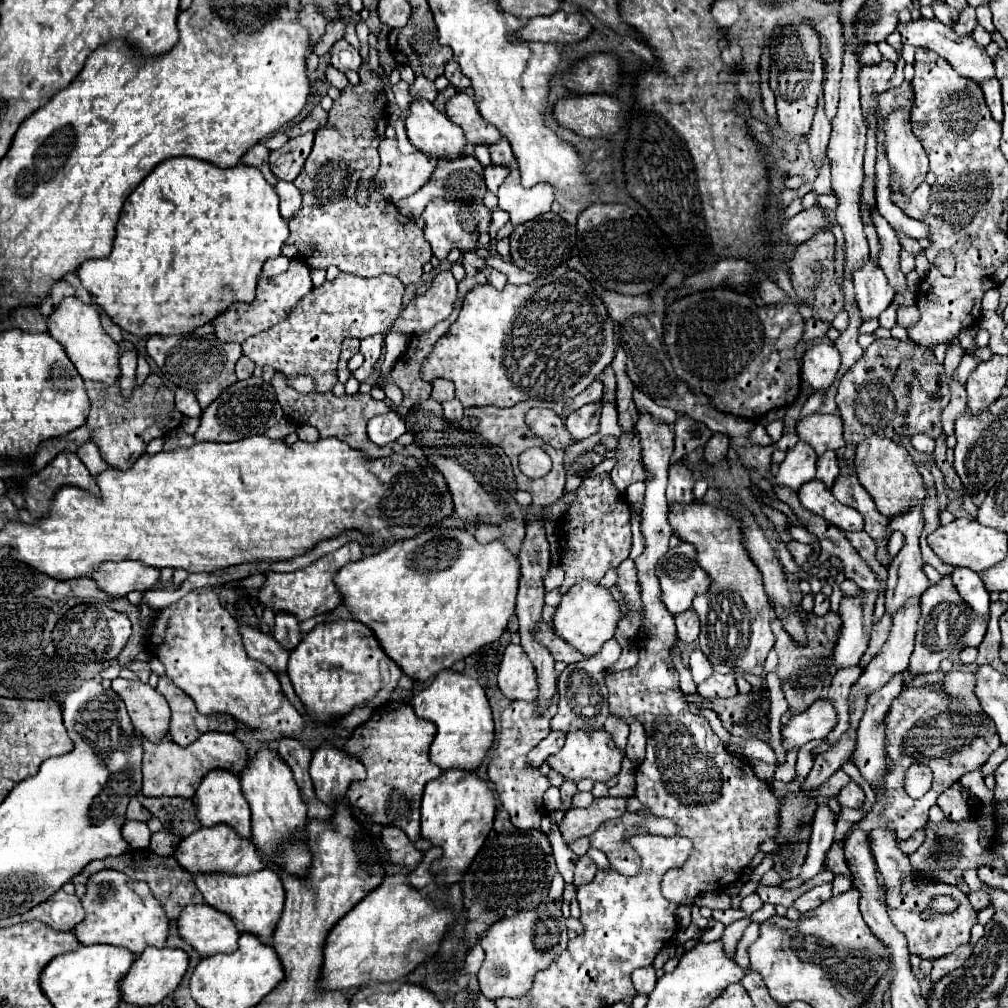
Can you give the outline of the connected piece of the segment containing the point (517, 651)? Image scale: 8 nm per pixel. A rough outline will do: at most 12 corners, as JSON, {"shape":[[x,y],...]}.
{"shape":[[508,644],[498,688],[510,700],[534,702],[536,672],[522,646]]}

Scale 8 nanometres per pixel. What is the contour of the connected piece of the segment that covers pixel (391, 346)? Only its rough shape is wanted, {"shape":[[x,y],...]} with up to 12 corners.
{"shape":[[402,332],[386,334],[382,378],[402,356],[408,346],[408,336]]}

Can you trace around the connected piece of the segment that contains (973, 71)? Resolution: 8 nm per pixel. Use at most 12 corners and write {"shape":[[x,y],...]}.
{"shape":[[938,18],[898,24],[902,44],[934,50],[978,84],[996,76],[972,36]]}

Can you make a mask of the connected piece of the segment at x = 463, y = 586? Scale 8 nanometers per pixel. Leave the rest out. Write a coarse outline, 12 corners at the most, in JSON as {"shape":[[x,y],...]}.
{"shape":[[426,530],[338,570],[352,620],[426,682],[502,636],[520,562]]}

